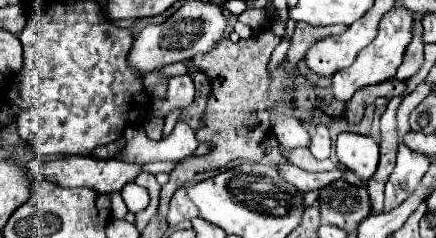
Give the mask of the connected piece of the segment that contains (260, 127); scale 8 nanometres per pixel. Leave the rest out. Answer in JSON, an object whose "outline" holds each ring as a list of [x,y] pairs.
{"outline":[[[262,30],[260,34],[240,40],[236,44],[230,38],[220,38],[220,42],[216,42],[214,50],[210,50],[208,54],[198,54],[194,58],[194,64],[198,64],[200,70],[204,68],[204,72],[212,80],[212,96],[208,100],[208,108],[204,114],[204,126],[196,132],[196,140],[198,142],[214,142],[216,148],[202,158],[188,156],[174,168],[174,172],[170,174],[170,182],[164,184],[162,192],[160,192],[158,216],[162,220],[166,220],[172,194],[180,186],[188,184],[196,174],[218,170],[232,160],[250,160],[250,162],[262,160],[262,156],[264,156],[262,142],[264,142],[264,138],[268,138],[270,124],[266,120],[260,120],[260,116],[272,114],[274,100],[278,96],[282,96],[282,92],[290,92],[294,96],[296,106],[304,114],[308,114],[314,108],[320,108],[314,88],[304,78],[286,74],[284,66],[280,66],[272,76],[268,76],[266,66],[268,66],[268,60],[272,56],[274,48],[278,46],[278,42],[280,42],[278,36]]]}

